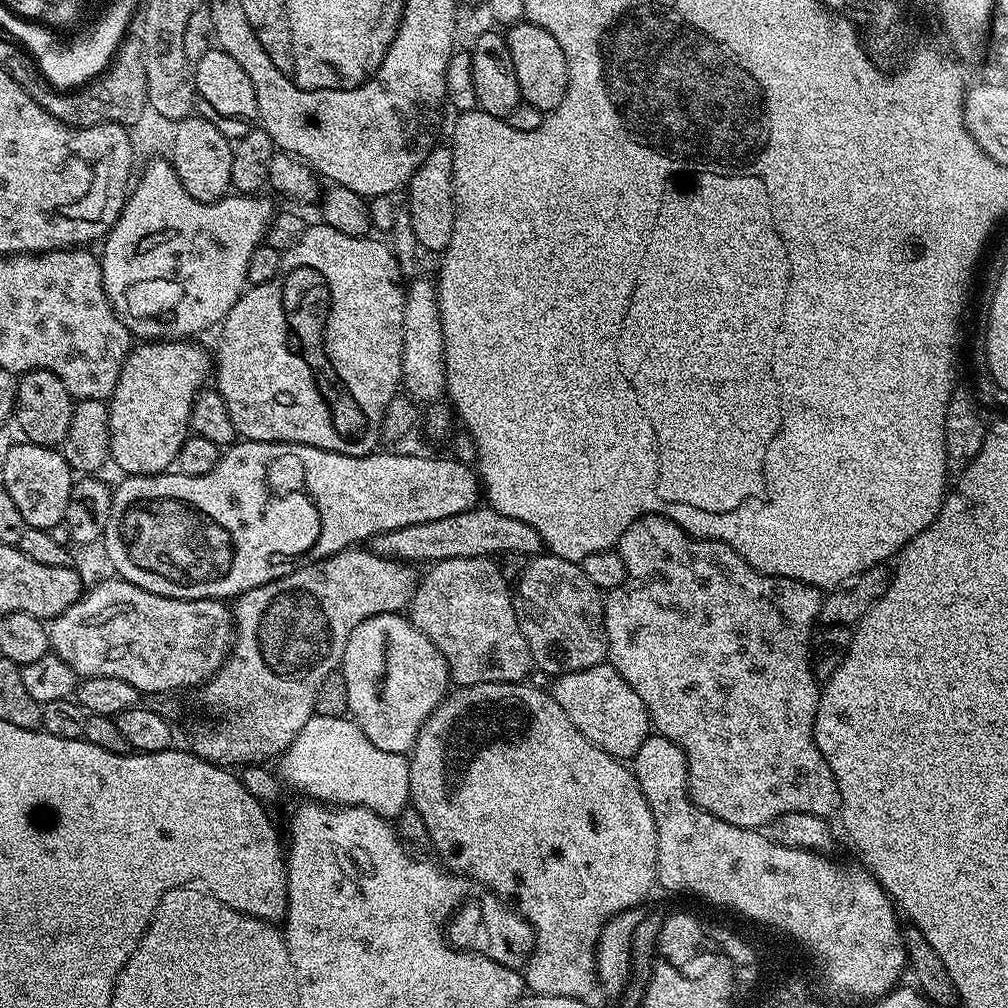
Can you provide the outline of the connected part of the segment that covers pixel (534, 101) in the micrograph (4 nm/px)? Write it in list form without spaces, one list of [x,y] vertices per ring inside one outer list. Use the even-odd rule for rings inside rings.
[[[519,22],[507,29],[506,39],[510,58],[514,62],[514,74],[518,78],[521,101],[546,114],[554,111],[558,102],[566,98],[568,89],[566,54],[562,54],[562,46],[558,46],[558,38],[554,38],[554,34],[550,34],[542,26]]]

